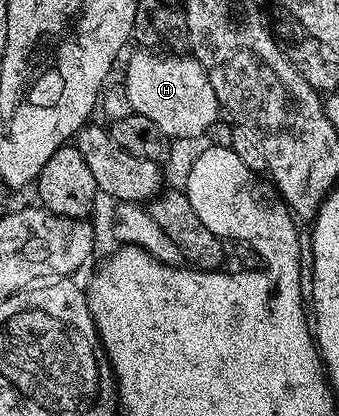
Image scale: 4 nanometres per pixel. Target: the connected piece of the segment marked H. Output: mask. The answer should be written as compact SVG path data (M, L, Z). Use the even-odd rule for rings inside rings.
M162 53L131 55L124 83L128 103L135 104L146 116L154 118L166 137L198 137L201 133L203 136L220 117L218 96L208 79L206 68L192 55Z

